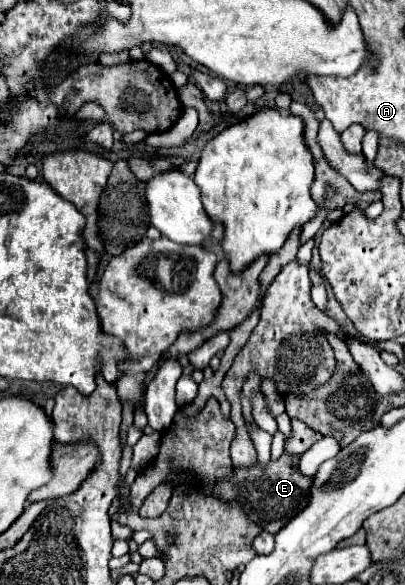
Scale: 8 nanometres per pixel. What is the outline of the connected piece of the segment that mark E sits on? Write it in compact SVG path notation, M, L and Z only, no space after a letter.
M282 454L278 460L270 460L266 466L254 464L248 468L232 468L230 478L220 478L210 490L212 496L220 498L220 502L236 502L244 508L246 516L262 526L266 532L276 534L282 530L290 518L294 518L300 510L304 510L310 502L310 486L314 478L308 478L298 468L298 456Z

